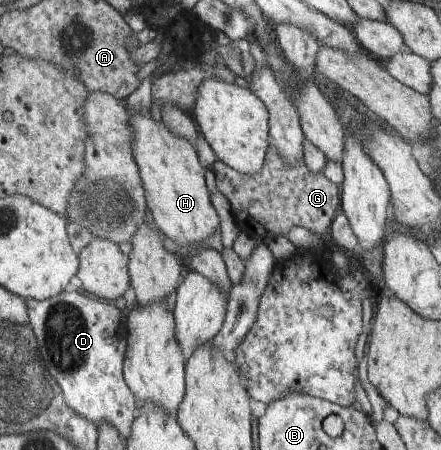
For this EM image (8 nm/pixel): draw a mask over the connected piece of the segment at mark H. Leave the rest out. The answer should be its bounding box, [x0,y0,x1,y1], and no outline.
[130,110,221,263]

